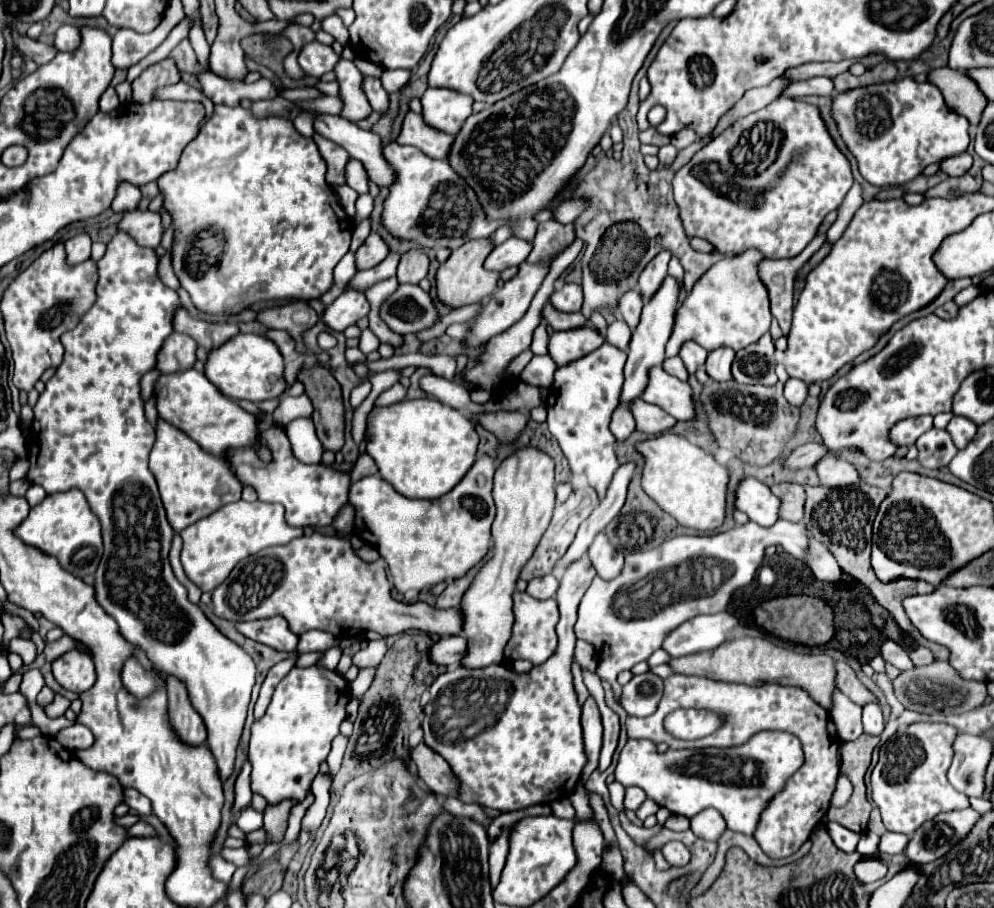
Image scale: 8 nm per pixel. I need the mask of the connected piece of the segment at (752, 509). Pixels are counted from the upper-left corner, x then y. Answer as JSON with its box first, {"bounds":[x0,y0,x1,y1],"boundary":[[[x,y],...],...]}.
{"bounds":[736,478,778,526],"boundary":[[[742,478],[736,488],[736,510],[748,514],[758,526],[772,526],[778,520],[778,498],[770,492],[768,486],[758,482],[756,478]]]}

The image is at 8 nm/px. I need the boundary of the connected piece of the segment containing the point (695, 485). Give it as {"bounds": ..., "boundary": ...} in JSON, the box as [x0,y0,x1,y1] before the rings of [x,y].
{"bounds":[636,432,728,532],"boundary":[[[670,432],[638,442],[636,450],[644,456],[642,490],[680,526],[710,532],[724,522],[728,470],[712,454]]]}

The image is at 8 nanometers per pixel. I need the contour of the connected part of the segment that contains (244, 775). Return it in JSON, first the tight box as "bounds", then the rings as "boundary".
{"bounds":[232,762,252,814],"boundary":[[[246,762],[238,780],[236,780],[236,802],[234,802],[234,808],[232,808],[232,814],[236,814],[240,808],[248,806],[250,800],[252,800],[252,790],[250,790],[250,764]]]}

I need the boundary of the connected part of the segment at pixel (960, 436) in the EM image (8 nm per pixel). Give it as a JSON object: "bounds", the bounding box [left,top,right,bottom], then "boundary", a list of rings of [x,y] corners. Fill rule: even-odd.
{"bounds":[946,416,976,450],"boundary":[[[954,416],[954,418],[948,422],[946,430],[950,432],[954,446],[956,446],[958,450],[962,450],[962,448],[974,438],[974,434],[976,434],[976,424],[970,422],[970,420],[966,420],[966,418],[962,418],[962,416]]]}

